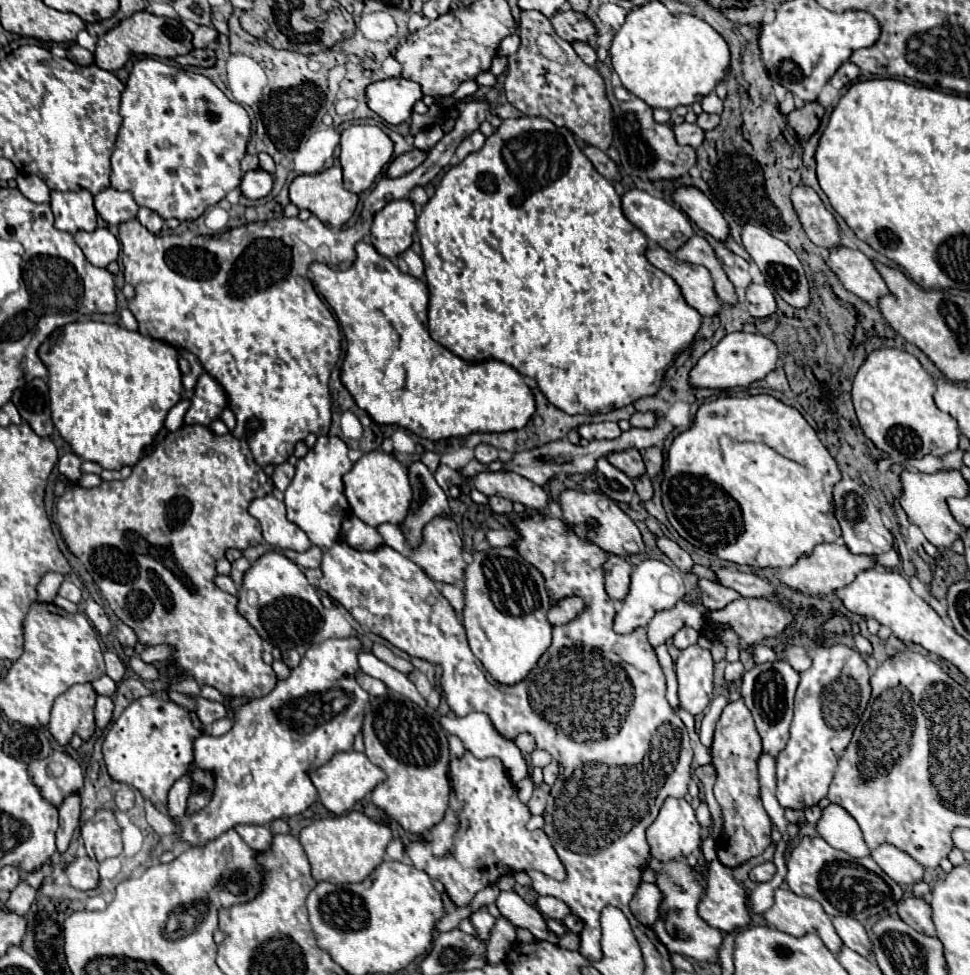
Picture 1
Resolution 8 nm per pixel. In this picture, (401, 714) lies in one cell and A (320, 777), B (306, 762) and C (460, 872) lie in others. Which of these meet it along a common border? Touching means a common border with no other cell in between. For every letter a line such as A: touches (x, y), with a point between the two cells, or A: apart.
A: touches (380, 768)
B: touches (364, 715)
C: touches (448, 774)

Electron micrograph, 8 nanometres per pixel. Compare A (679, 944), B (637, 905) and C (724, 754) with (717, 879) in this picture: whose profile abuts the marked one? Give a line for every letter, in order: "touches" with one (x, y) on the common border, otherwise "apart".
A: touches (701, 915)
B: apart
C: touches (723, 864)

